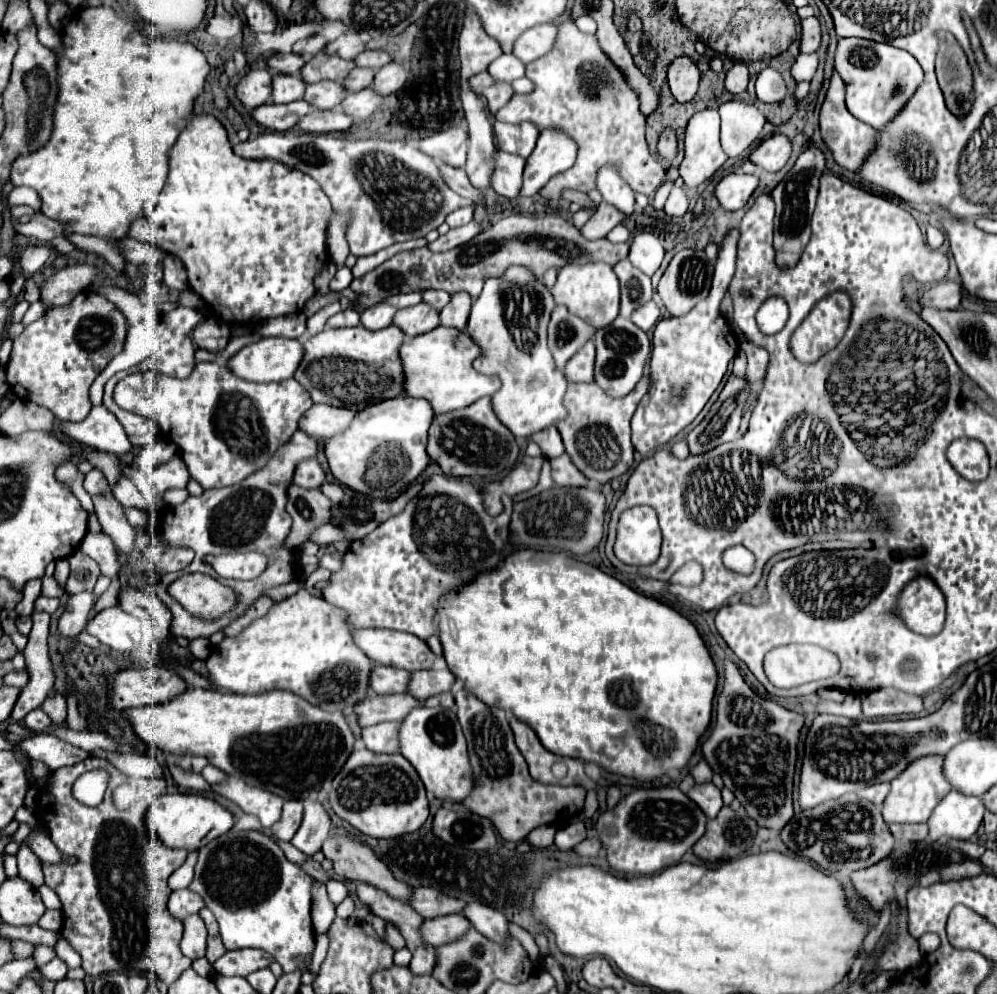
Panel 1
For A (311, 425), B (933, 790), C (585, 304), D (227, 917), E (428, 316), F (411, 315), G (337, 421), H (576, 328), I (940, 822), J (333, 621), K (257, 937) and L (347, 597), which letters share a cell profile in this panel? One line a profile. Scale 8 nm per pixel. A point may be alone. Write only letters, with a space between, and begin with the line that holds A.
A G
B
C
D K
E F
H
I
J
L

